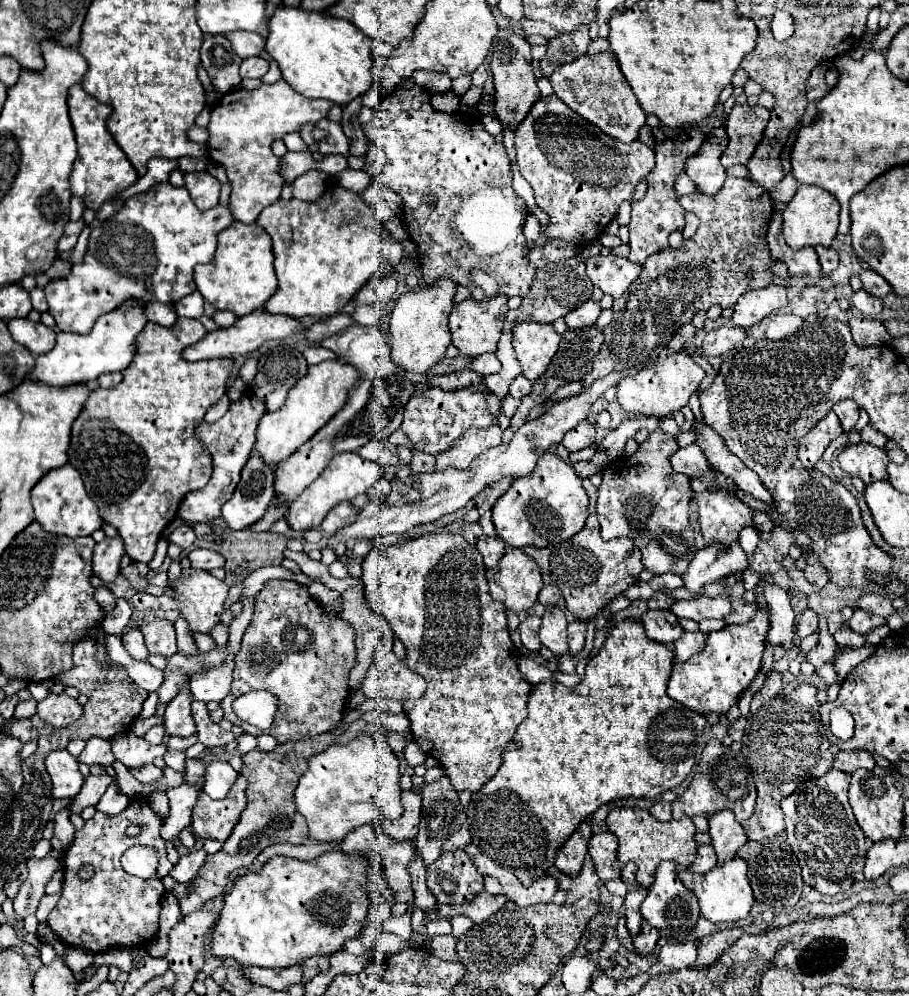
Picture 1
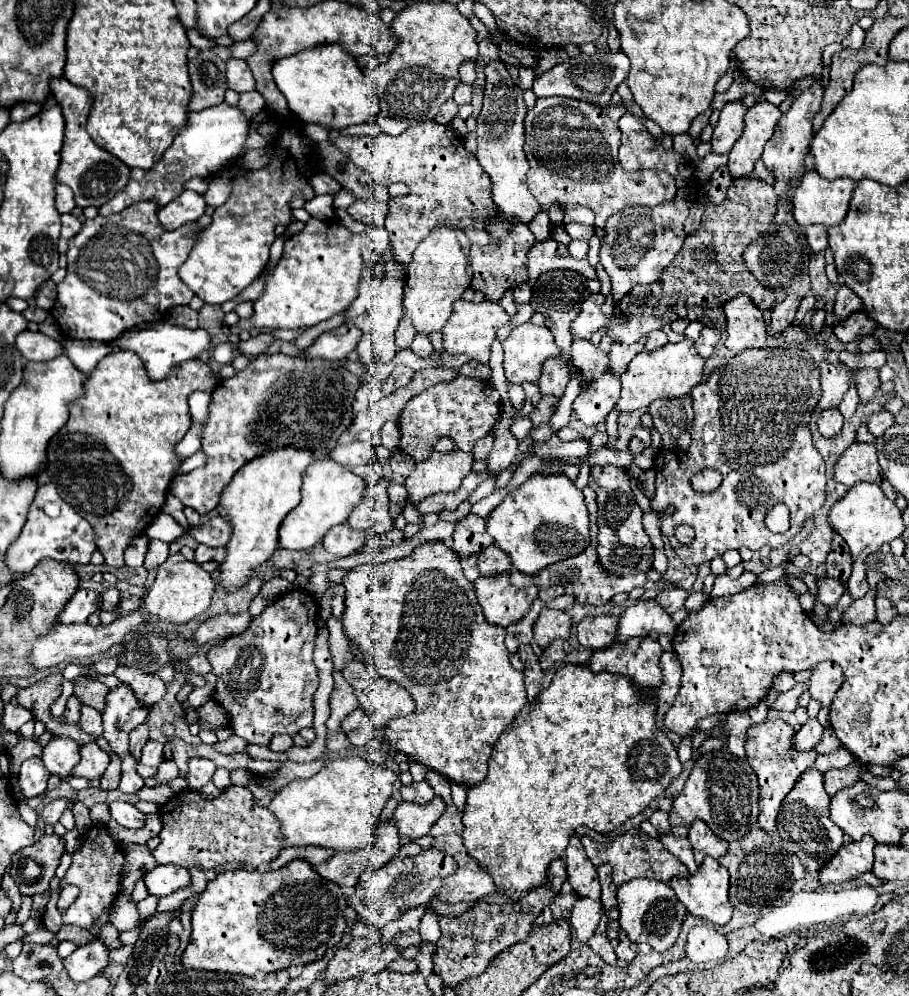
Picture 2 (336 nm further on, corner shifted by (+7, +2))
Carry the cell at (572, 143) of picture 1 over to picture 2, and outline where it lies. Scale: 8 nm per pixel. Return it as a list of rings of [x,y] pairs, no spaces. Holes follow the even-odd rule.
[[[552,96],[552,98],[538,98],[536,106],[526,114],[526,158],[530,162],[528,170],[528,188],[538,200],[540,206],[548,208],[550,204],[560,206],[576,206],[584,204],[594,212],[594,226],[602,228],[606,224],[606,218],[614,212],[622,210],[624,206],[658,206],[662,202],[670,202],[676,196],[676,184],[674,178],[668,172],[662,170],[638,170],[628,172],[618,162],[618,144],[620,144],[620,130],[618,124],[610,120],[606,108],[564,98],[564,96]]]

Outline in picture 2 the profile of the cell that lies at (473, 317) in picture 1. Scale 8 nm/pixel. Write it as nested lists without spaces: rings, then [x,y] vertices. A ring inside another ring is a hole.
[[[458,300],[454,304],[454,312],[448,318],[448,322],[442,328],[442,336],[444,336],[444,350],[450,354],[468,354],[470,358],[486,364],[490,360],[490,346],[496,338],[498,328],[502,328],[506,322],[510,320],[510,316],[504,312],[504,308],[498,302],[466,302],[466,300]]]

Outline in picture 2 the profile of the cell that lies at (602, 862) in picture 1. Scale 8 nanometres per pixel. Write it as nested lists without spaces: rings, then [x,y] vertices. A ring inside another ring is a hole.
[[[572,836],[566,848],[566,874],[568,882],[572,884],[572,890],[580,898],[590,898],[594,902],[600,900],[600,884],[596,880],[596,868],[592,866],[592,862],[588,862],[578,836]]]

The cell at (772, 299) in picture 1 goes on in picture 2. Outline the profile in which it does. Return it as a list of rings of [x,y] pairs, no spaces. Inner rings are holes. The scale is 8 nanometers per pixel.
[[[738,296],[724,304],[726,314],[726,348],[742,354],[748,348],[766,348],[766,324],[762,312],[748,296]]]

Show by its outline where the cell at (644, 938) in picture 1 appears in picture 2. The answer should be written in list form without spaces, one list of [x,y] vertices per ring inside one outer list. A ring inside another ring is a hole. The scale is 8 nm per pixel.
[[[620,932],[620,934],[618,934],[618,946],[614,948],[616,958],[618,958],[622,964],[628,964],[628,962],[632,962],[632,960],[634,960],[636,950],[638,950],[638,946],[636,946],[636,944],[632,944],[632,942],[624,936],[624,932]]]

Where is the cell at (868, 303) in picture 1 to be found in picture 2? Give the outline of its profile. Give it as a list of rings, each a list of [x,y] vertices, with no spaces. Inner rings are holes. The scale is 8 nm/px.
[[[854,312],[844,324],[834,326],[834,334],[840,342],[854,342],[862,336],[870,336],[876,330],[876,324],[864,316],[864,312]]]

